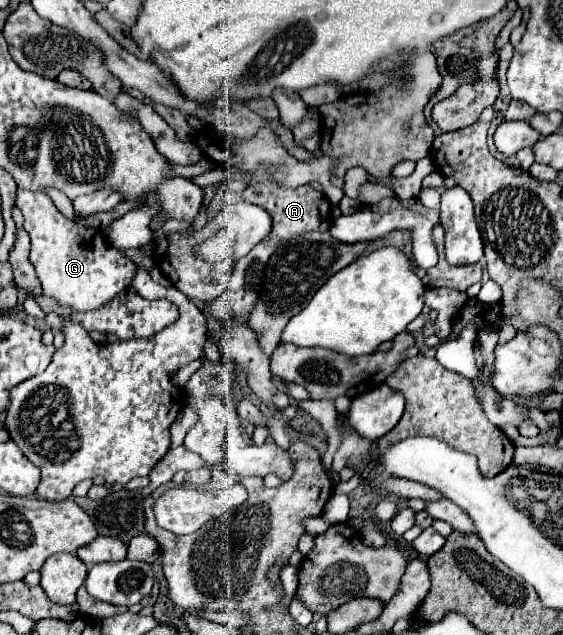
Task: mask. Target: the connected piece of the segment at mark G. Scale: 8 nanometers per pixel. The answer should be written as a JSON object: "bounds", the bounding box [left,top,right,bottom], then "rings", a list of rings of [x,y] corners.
{"bounds":[16,189,136,311],"rings":[[[18,189],[16,205],[24,215],[24,229],[32,239],[30,263],[36,269],[44,295],[54,297],[60,305],[72,307],[74,311],[90,311],[102,307],[122,289],[130,287],[136,275],[136,265],[106,241],[104,229],[82,225],[86,215],[74,213],[74,219],[64,217],[42,191]]]}

